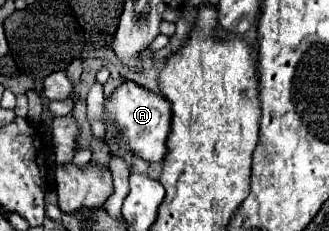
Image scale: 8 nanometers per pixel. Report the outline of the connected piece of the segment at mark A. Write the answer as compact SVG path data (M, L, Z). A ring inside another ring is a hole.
M124 81L108 99L104 107L104 117L106 117L106 141L118 137L124 149L128 149L130 153L138 153L146 161L164 161L164 155L168 153L166 143L172 125L172 109L164 97L146 91L132 81ZM108 119L114 123L116 131L112 131Z

